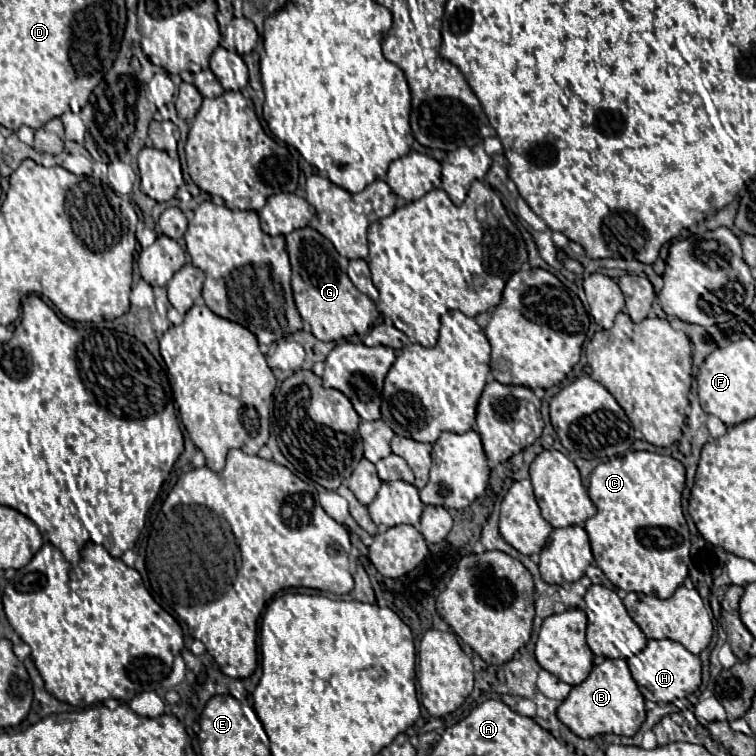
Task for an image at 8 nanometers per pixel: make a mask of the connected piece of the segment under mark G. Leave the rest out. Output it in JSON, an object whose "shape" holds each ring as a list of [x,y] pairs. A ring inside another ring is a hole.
{"shape":[[[312,227],[296,229],[286,235],[290,265],[292,265],[292,291],[298,313],[310,325],[312,335],[320,341],[340,341],[352,335],[366,333],[380,317],[374,301],[360,293],[346,275],[348,259],[342,257],[334,245]]]}

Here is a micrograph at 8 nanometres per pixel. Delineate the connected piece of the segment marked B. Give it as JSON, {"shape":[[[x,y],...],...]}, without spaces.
{"shape":[[[604,659],[600,665],[594,665],[588,679],[572,687],[566,701],[558,707],[558,719],[582,739],[592,739],[604,733],[634,737],[646,719],[646,709],[644,697],[630,675],[626,661]]]}

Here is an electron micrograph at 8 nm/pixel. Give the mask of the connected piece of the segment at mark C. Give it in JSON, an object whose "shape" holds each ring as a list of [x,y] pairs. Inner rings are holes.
{"shape":[[[628,451],[624,457],[600,463],[590,475],[590,499],[598,513],[586,521],[592,555],[610,583],[624,591],[646,593],[658,599],[668,599],[688,577],[690,561],[690,531],[682,511],[682,491],[686,483],[684,465],[668,455],[648,451]]]}

